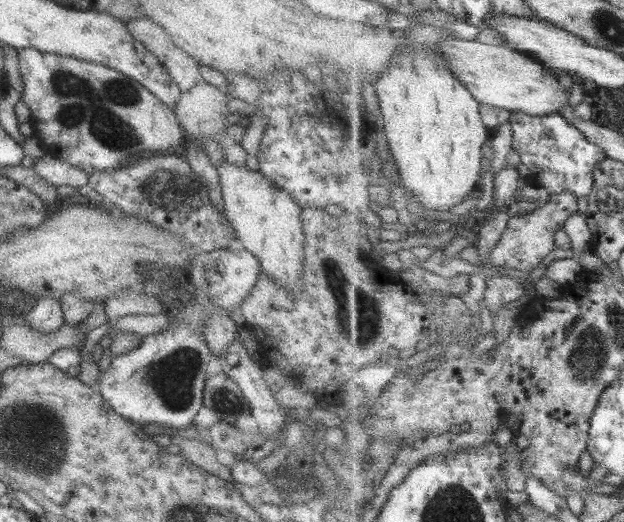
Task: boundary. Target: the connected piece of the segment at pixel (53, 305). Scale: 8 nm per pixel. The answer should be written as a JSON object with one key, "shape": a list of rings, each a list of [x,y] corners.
{"shape":[[[52,295],[41,297],[35,303],[31,310],[22,317],[23,325],[34,328],[41,333],[51,333],[64,323],[61,303],[59,300],[53,299]]]}

